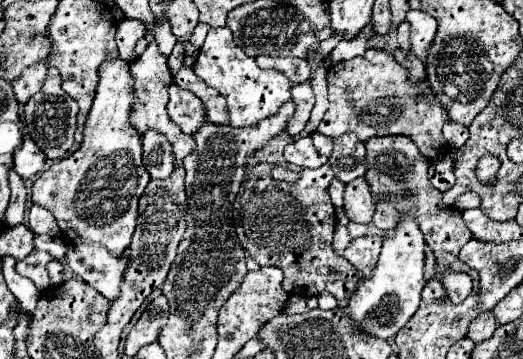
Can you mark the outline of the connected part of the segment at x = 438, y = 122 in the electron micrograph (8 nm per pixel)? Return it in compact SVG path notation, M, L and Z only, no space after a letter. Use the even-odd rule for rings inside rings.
M367 49L361 57L331 65L327 71L327 85L329 109L319 125L319 133L333 139L343 133L355 133L359 141L383 135L407 135L415 139L415 145L427 159L437 159L447 153L447 143L441 135L443 123L449 121L447 111L425 83L419 87L409 83L407 69L399 65L393 55ZM419 91L427 93L429 99L421 99Z

